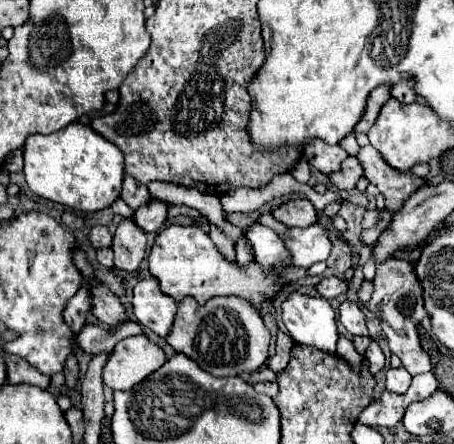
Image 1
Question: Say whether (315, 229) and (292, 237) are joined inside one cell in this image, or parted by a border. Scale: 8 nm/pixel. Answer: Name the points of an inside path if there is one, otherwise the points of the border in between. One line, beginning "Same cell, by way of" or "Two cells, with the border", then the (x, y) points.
Same cell, by way of (303, 238)

